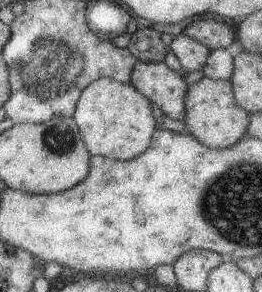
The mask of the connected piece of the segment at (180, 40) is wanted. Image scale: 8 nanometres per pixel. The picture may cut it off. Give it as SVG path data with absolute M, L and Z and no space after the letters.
M181 31L173 36L167 49L175 55L185 73L201 70L211 51L202 43L195 41Z

